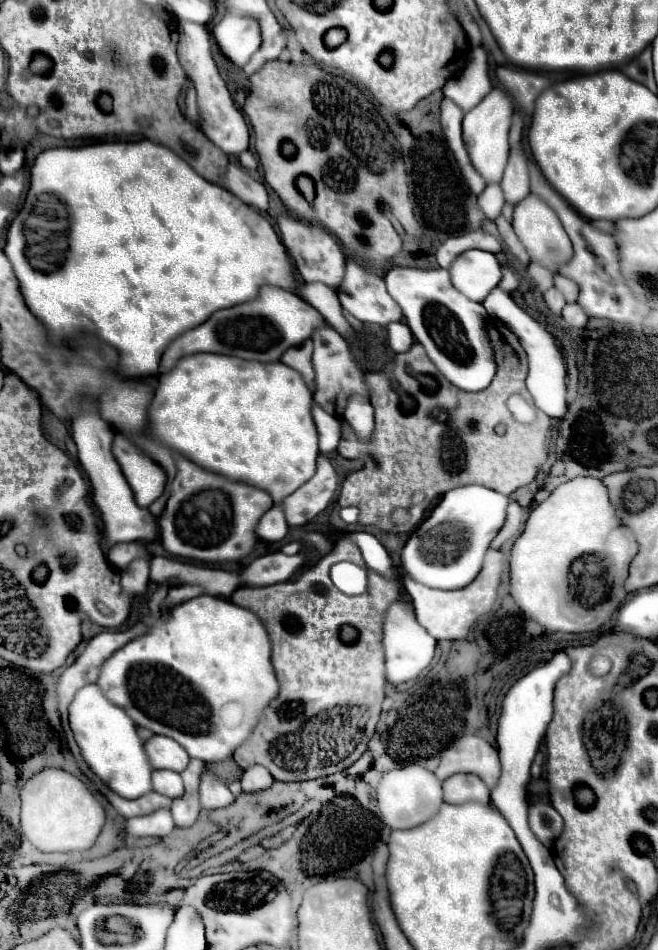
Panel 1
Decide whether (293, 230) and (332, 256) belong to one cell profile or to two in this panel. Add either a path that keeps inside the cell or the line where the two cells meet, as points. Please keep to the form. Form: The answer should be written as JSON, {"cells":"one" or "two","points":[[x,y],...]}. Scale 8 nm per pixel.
{"cells":"one","points":[[325,251]]}

